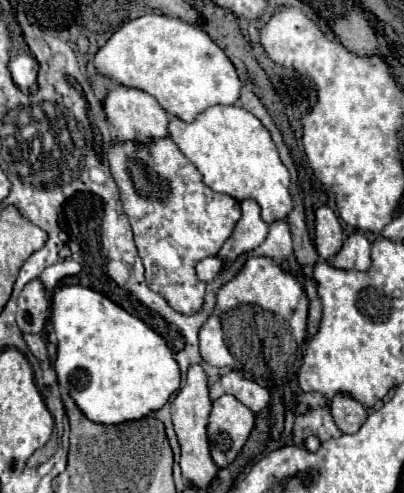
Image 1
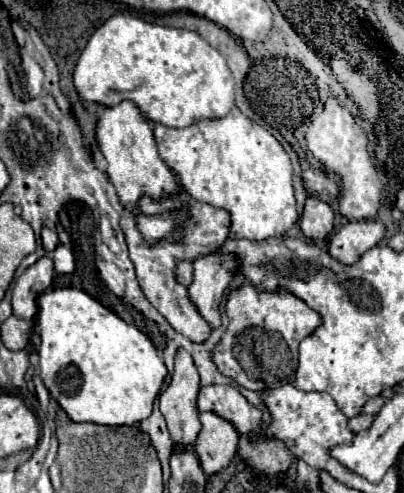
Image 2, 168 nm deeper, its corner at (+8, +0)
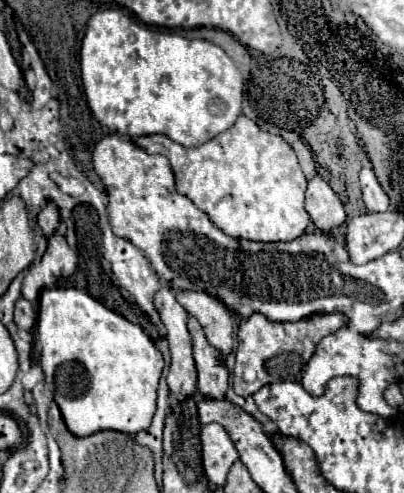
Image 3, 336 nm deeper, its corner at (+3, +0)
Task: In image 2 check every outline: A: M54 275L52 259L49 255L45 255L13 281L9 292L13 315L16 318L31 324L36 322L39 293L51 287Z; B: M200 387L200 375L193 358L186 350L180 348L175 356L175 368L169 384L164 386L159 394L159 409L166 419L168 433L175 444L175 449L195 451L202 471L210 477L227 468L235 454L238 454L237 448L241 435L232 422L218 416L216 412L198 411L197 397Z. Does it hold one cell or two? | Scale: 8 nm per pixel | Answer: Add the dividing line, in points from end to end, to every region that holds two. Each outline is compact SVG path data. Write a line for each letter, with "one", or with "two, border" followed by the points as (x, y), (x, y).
A: one
B: two, border (200, 413), (199, 422), (201, 428), (194, 444), (195, 450)

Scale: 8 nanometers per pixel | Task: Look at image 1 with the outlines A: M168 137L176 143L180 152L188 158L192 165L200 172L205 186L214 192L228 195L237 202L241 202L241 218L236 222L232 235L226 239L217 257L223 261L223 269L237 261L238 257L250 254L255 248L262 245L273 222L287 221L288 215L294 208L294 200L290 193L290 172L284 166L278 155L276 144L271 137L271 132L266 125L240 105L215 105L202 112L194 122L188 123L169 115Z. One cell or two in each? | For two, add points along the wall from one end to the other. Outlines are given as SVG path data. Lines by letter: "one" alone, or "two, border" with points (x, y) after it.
A: two, border (241, 202), (244, 199), (251, 199), (259, 208), (259, 215), (269, 225)

